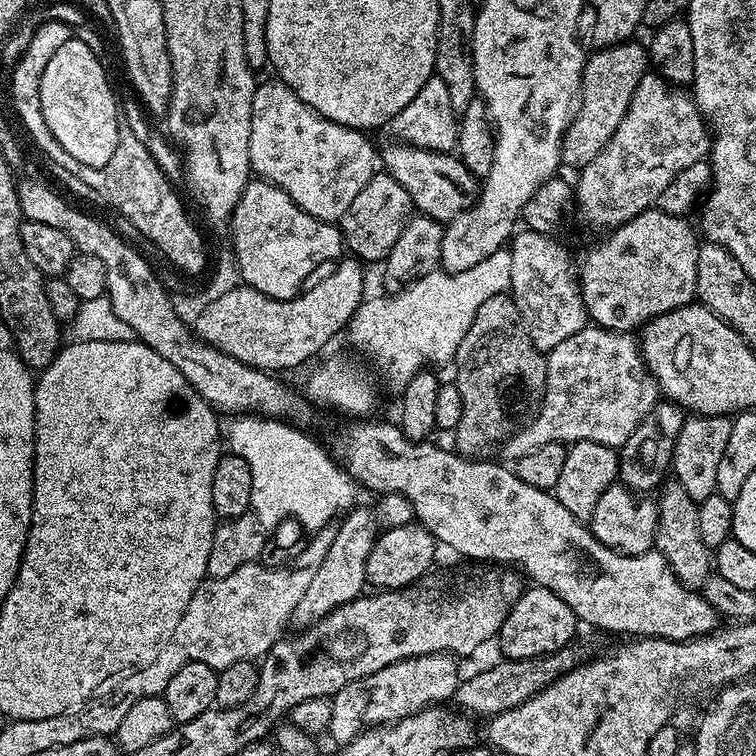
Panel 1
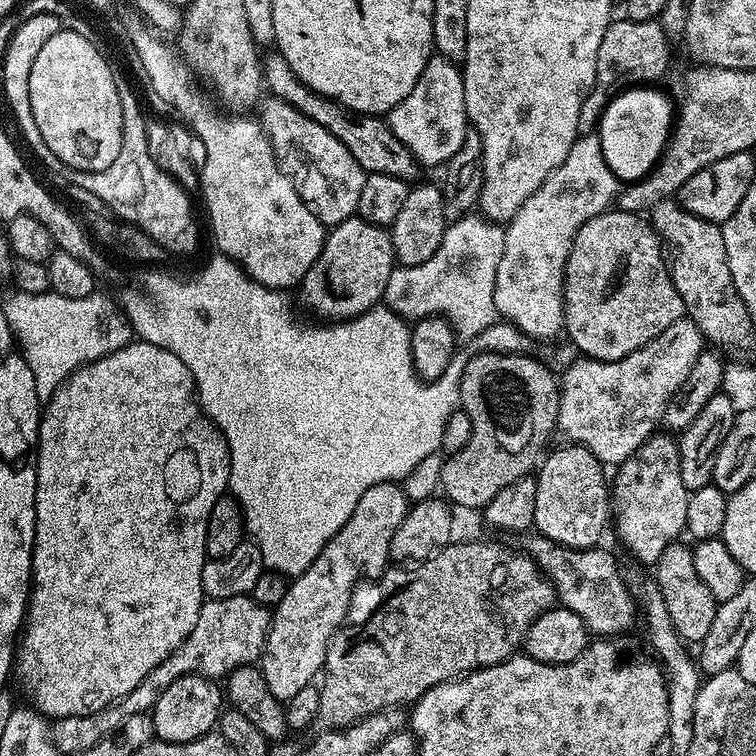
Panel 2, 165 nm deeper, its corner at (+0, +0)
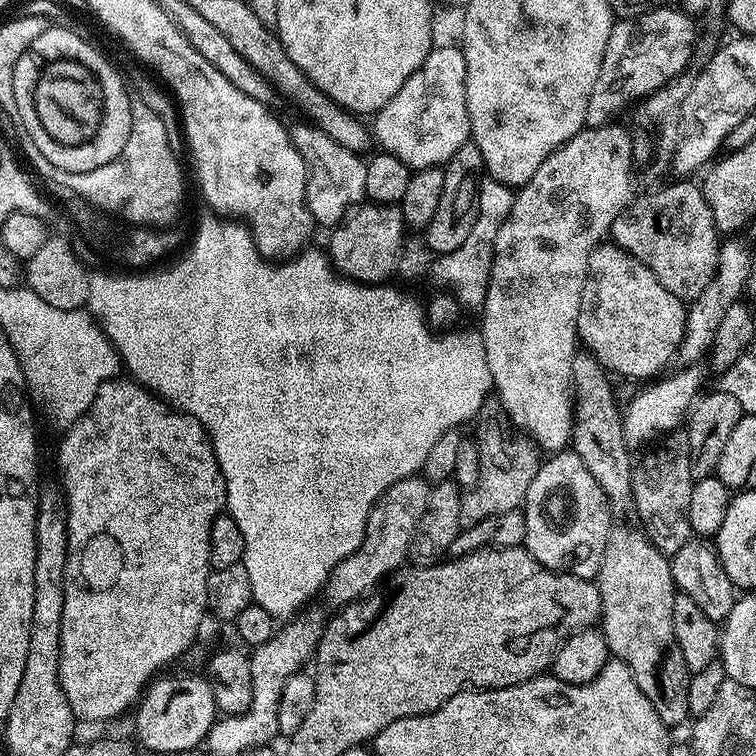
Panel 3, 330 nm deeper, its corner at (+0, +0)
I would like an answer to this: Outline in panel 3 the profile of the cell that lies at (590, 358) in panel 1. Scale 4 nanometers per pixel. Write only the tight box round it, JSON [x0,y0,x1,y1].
[679,238,754,361]

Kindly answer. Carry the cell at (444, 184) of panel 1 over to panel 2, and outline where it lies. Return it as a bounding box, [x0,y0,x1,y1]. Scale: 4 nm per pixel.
[262,50,422,182]

